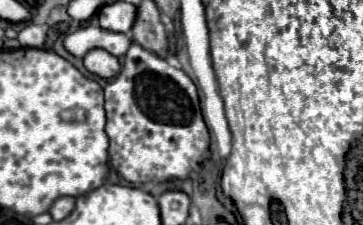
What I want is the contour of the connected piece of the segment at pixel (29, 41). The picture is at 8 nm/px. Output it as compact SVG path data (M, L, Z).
M28 25L18 33L17 39L23 47L42 48L49 30L48 26L39 28Z

